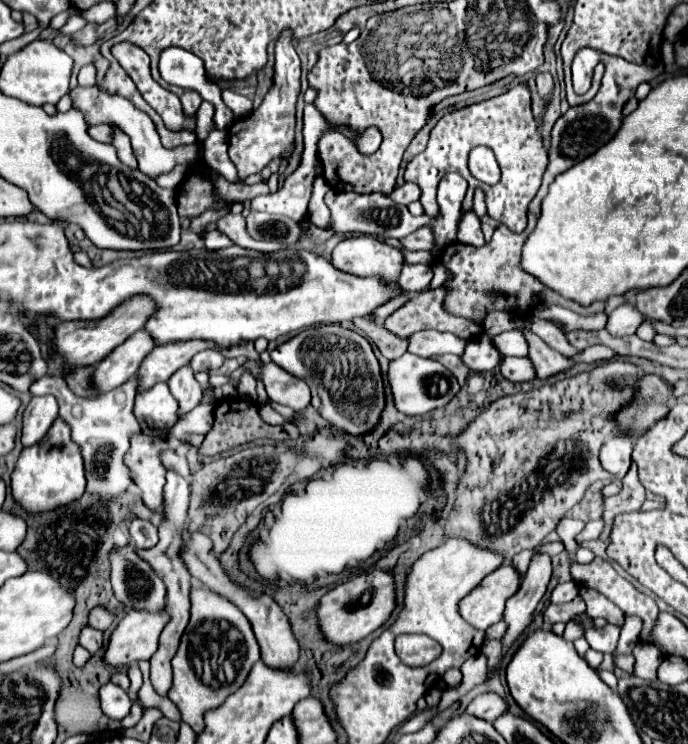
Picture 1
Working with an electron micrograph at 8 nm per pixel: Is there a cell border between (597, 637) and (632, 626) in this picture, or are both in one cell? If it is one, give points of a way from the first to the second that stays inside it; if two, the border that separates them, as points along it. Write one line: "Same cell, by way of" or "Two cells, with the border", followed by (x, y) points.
Two cells, with the border (613, 654), (616, 651), (619, 642), (621, 629)

